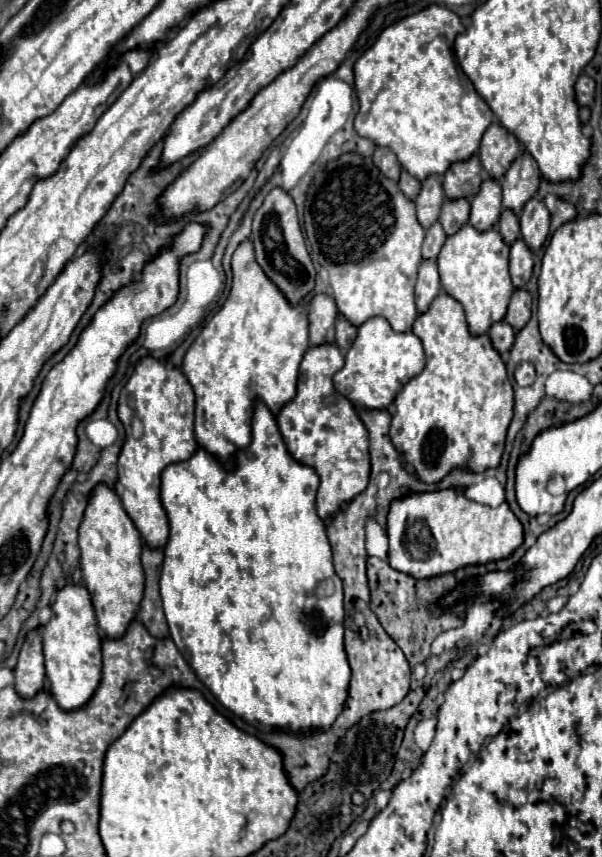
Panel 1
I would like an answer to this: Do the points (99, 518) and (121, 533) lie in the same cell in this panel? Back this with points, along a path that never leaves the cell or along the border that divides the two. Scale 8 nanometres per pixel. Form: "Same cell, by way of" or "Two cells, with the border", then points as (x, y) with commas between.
Same cell, by way of (112, 524)

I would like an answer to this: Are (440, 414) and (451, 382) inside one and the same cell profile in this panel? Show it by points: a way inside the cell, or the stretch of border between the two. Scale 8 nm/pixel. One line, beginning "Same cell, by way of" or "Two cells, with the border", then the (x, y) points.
Same cell, by way of (449, 402)

